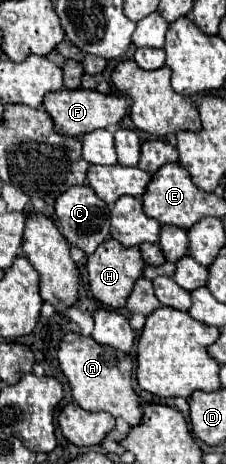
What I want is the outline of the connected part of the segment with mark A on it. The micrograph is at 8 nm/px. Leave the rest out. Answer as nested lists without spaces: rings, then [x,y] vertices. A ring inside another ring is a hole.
[[[65,333],[59,343],[57,359],[71,385],[73,401],[79,407],[85,411],[107,411],[113,417],[123,417],[129,425],[137,425],[141,421],[141,403],[131,387],[133,361],[127,353],[109,345],[99,345],[91,337],[79,333]]]

